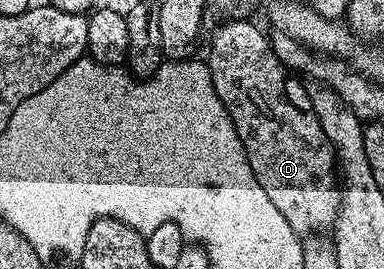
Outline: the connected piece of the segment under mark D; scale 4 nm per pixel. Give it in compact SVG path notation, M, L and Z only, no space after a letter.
M248 18L230 20L217 28L220 29L212 36L206 63L214 90L236 127L258 186L266 190L266 198L274 202L297 236L327 233L336 223L340 205L335 148L322 134L318 118L288 101L284 89L286 69L263 30Z

